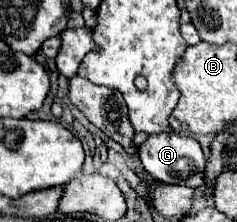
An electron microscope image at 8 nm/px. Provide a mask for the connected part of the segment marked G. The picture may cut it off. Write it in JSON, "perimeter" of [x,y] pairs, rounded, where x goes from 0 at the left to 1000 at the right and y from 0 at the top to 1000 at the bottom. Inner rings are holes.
{"perimeter":[[[671,599],[629,608],[629,626],[586,653],[586,707],[612,752],[612,770],[705,833],[755,824],[797,842],[848,842],[857,833],[857,761],[865,761],[865,698],[848,680],[848,653],[814,617],[772,617],[747,599]]]}

